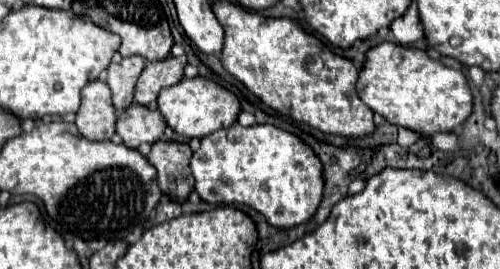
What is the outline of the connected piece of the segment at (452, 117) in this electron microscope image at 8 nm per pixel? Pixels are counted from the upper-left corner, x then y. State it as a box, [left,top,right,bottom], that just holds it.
[357,42,473,138]

